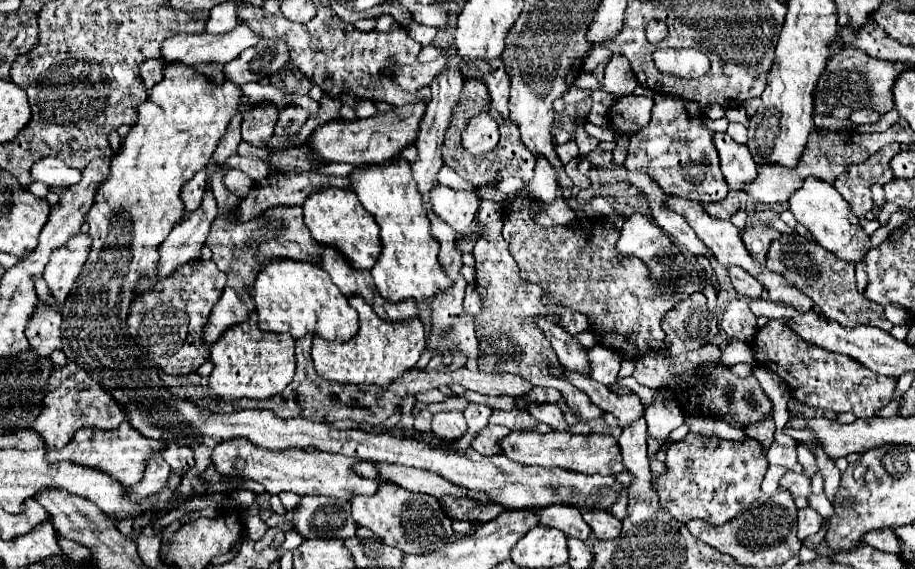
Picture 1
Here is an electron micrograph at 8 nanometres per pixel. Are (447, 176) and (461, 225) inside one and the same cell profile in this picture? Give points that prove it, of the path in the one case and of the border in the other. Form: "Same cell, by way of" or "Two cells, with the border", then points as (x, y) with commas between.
Two cells, with the border (439, 184), (444, 185), (445, 187), (450, 187), (451, 189), (456, 189), (456, 191), (472, 191), (473, 193), (476, 192)

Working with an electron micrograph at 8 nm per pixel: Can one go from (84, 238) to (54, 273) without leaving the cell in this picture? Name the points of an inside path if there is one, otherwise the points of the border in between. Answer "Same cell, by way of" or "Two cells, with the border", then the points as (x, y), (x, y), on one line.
Same cell, by way of (77, 255), (57, 262)

